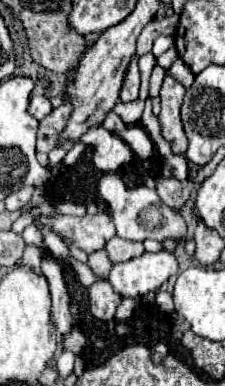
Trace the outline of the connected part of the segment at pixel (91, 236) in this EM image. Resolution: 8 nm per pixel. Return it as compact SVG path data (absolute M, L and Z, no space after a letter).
M99 211L97 215L85 215L85 217L35 215L33 219L39 221L43 229L55 231L69 245L75 245L85 253L101 251L107 245L107 241L115 237L113 221L105 211Z

